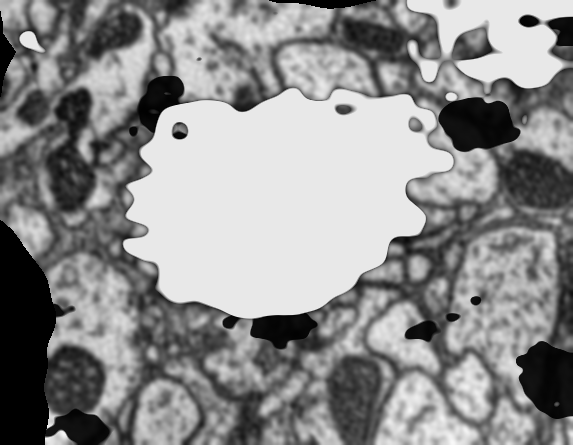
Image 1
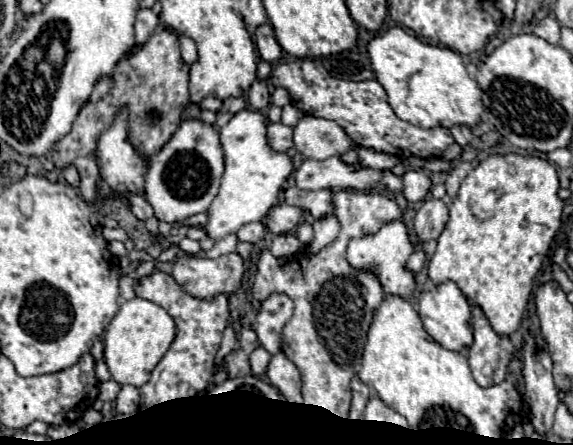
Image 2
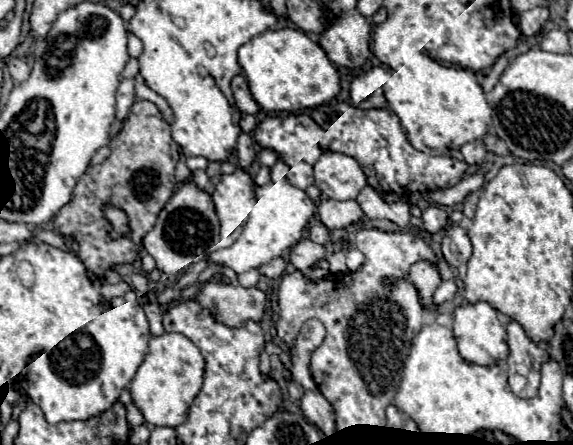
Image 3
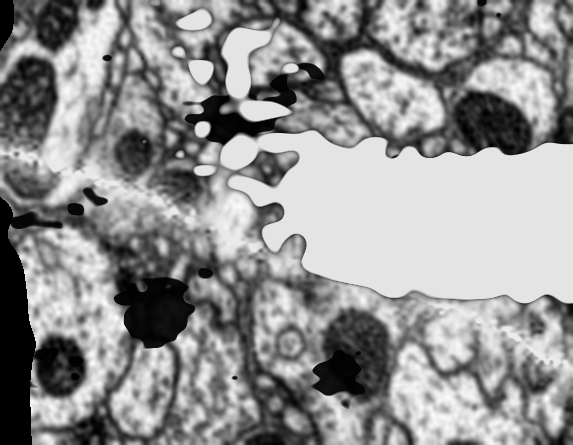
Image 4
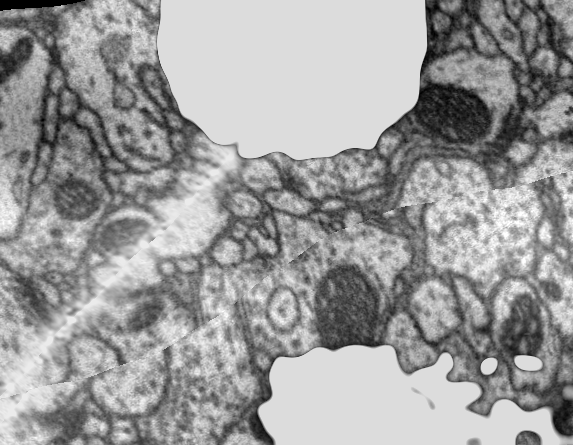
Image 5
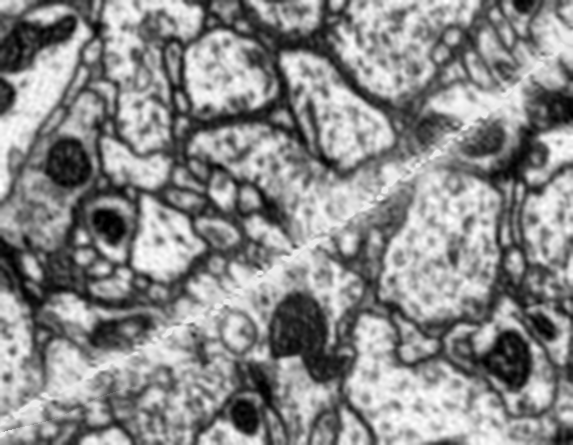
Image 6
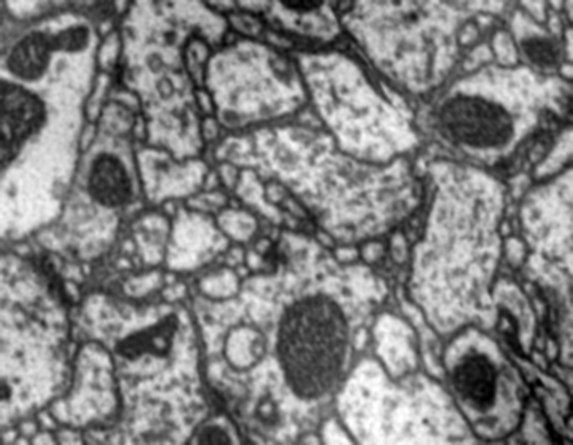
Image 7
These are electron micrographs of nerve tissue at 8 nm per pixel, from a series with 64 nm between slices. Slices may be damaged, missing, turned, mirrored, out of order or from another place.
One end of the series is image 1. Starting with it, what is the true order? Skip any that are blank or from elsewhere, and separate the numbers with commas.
1, 2, 3, 4, 5, 6, 7

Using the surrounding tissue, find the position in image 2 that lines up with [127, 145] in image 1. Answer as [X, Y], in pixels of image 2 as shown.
[106, 84]

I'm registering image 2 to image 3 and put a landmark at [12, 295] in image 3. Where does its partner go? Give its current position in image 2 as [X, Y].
[11, 234]

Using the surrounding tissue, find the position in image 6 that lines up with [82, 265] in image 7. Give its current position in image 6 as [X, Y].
[36, 255]

